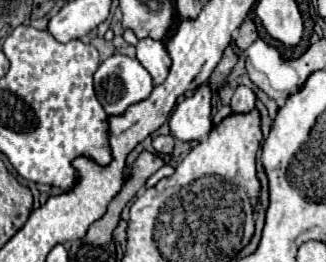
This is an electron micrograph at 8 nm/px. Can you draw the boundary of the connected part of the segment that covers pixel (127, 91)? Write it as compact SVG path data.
M113 54L95 72L95 94L107 114L123 114L131 104L145 100L153 82L137 58Z

